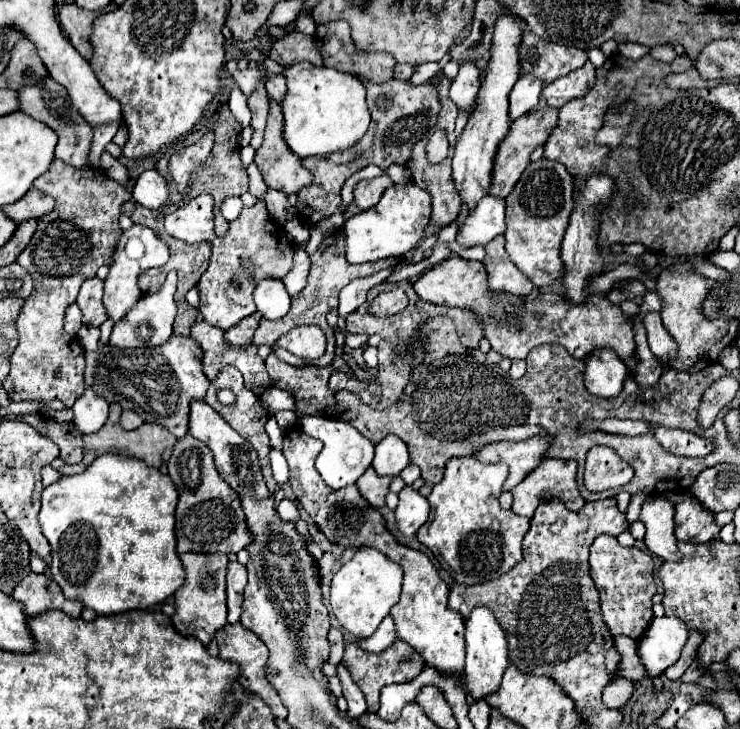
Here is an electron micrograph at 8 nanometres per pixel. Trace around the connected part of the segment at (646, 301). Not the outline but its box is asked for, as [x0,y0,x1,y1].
[639,292,663,316]

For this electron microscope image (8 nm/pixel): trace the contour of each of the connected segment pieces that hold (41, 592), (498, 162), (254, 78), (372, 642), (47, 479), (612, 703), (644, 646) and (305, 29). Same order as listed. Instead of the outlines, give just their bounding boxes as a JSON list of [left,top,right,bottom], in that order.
[[13,572,83,618],[489,106,559,198],[233,68,267,96],[359,616,397,652],[41,465,63,487],[603,678,633,708],[637,616,689,676],[293,12,315,36]]

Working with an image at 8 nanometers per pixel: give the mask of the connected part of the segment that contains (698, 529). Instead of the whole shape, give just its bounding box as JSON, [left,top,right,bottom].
[675,500,719,544]

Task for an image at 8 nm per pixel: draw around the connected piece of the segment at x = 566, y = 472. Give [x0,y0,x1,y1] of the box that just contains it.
[511,458,585,518]

